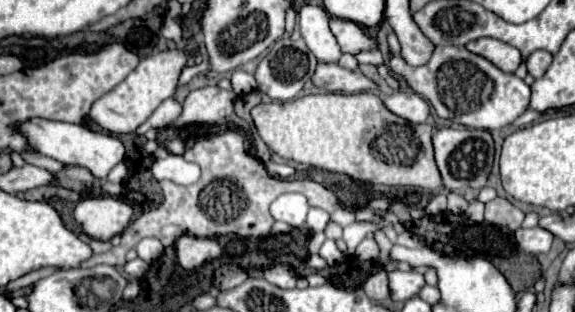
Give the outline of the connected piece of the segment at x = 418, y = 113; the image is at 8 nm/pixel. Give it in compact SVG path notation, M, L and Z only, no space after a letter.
M395 92L391 96L385 96L383 104L387 110L411 124L423 124L429 116L429 104L415 92Z

